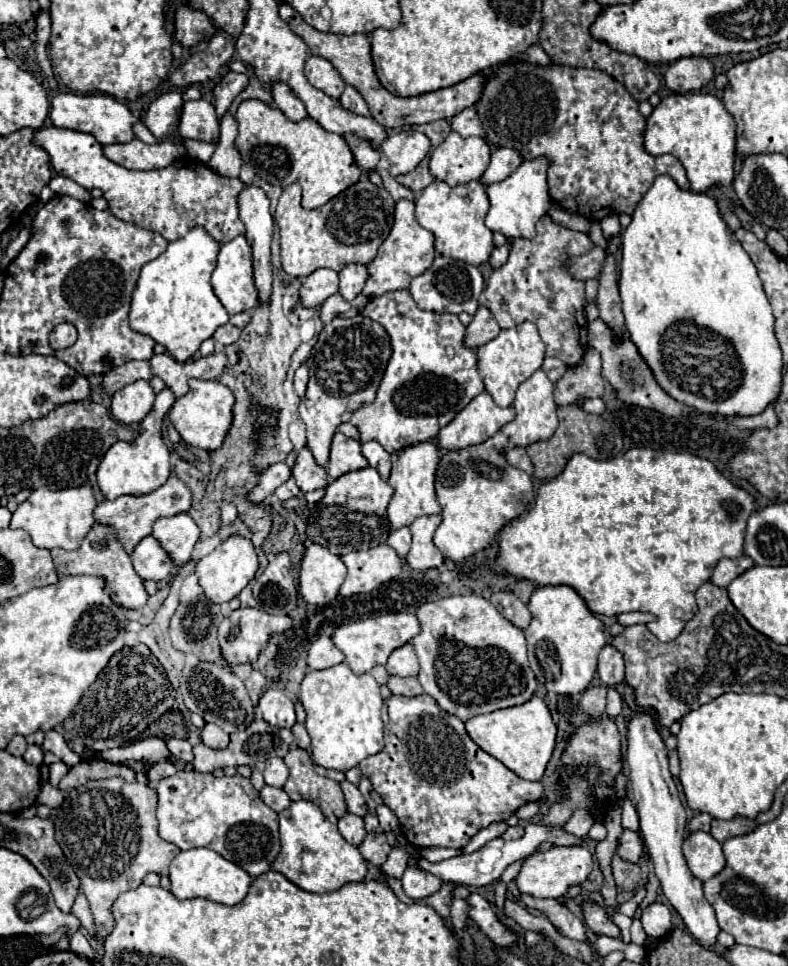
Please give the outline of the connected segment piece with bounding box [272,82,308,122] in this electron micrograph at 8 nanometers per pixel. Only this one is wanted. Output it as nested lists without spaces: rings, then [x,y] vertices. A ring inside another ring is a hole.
[[[282,82],[274,84],[272,86],[272,96],[274,96],[274,102],[276,106],[286,114],[286,118],[298,122],[298,120],[304,120],[308,116],[304,104],[294,96],[294,92],[290,92],[290,88]]]

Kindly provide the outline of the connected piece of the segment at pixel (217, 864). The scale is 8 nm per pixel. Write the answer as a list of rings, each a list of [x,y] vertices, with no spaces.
[[[192,848],[180,852],[172,864],[170,864],[170,892],[178,900],[188,900],[188,898],[206,898],[212,902],[220,904],[238,904],[246,892],[248,886],[252,884],[252,876],[242,872],[234,862],[224,860],[210,848]]]

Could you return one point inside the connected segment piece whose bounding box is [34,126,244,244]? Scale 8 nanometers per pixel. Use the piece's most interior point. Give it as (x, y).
(171, 201)

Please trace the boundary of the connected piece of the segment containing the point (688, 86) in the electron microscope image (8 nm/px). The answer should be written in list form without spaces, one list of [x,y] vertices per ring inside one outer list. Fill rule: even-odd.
[[[704,56],[680,58],[666,70],[666,86],[676,94],[700,90],[714,80],[714,62]]]

